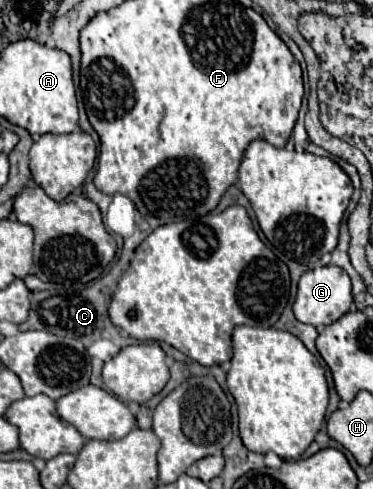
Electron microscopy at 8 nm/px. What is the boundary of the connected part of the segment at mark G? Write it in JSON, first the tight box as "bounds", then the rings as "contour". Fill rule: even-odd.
{"bounds":[293,266,353,328],"contour":[[[321,266],[321,268],[309,270],[301,276],[297,298],[293,304],[293,312],[299,322],[319,328],[319,326],[327,326],[327,324],[339,320],[349,310],[351,302],[353,302],[351,280],[349,280],[347,272],[341,270],[339,266]]]}

